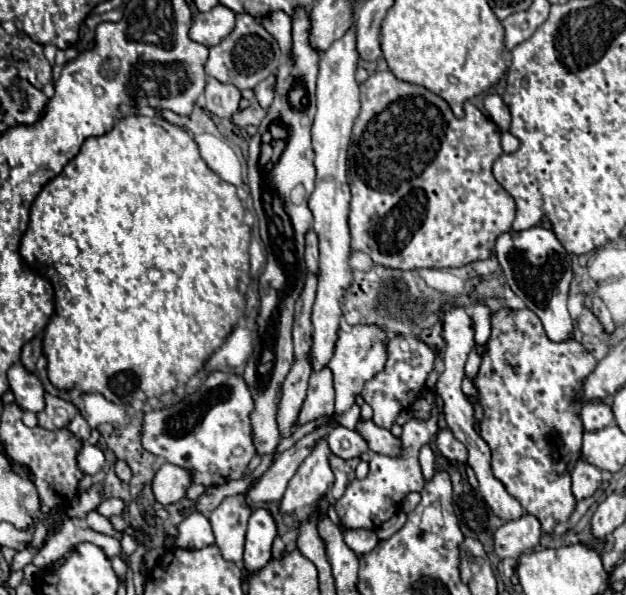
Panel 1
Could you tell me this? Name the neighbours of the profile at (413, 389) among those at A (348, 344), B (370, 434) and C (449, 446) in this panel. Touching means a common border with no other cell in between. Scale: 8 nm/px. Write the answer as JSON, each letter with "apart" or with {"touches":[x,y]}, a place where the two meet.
{"A":{"touches":[381,369]},"B":{"touches":[379,426]},"C":"apart"}

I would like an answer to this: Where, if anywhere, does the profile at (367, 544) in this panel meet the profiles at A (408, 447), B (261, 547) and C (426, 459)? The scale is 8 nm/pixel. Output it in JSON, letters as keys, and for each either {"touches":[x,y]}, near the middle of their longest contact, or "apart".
{"A":{"touches":[360,528]},"B":"apart","C":"apart"}

